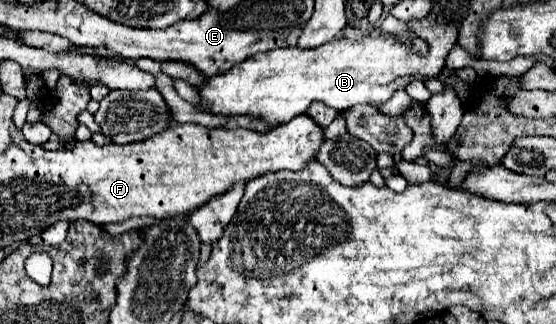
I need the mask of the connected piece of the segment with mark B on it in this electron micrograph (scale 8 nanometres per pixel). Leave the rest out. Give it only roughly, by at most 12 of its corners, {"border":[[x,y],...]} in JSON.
{"border":[[458,24],[254,54],[196,108],[282,126],[322,100],[378,106],[438,76]]}

